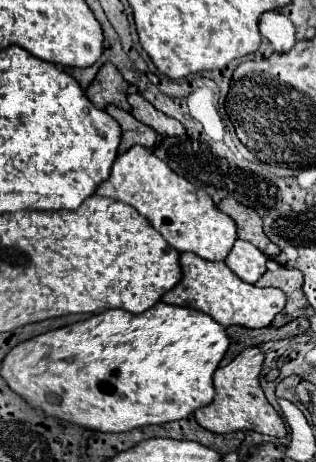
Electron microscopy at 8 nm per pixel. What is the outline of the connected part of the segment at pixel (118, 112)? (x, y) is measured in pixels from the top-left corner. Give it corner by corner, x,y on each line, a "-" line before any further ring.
106,106
106,112
112,118
116,118
116,122
120,122
120,128
122,128
122,140
120,140
118,154
124,154
134,144
140,144
146,148
154,148
158,144
160,136
152,128
148,128
142,122
138,122
136,118
132,118
132,114
124,112
118,106

